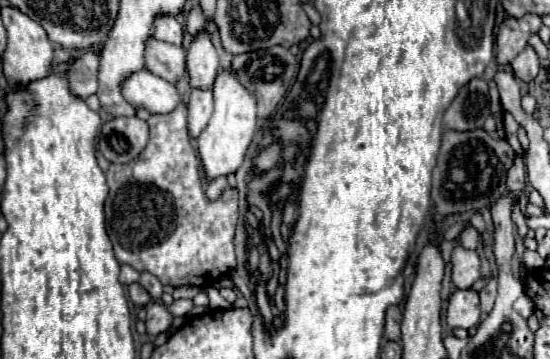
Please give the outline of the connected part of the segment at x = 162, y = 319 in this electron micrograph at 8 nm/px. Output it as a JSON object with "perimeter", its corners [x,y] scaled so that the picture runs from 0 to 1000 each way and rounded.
{"perimeter":[[[273,844],[265,855],[265,928],[287,933],[298,928],[313,900],[313,883],[305,872],[305,855],[295,844]]]}

